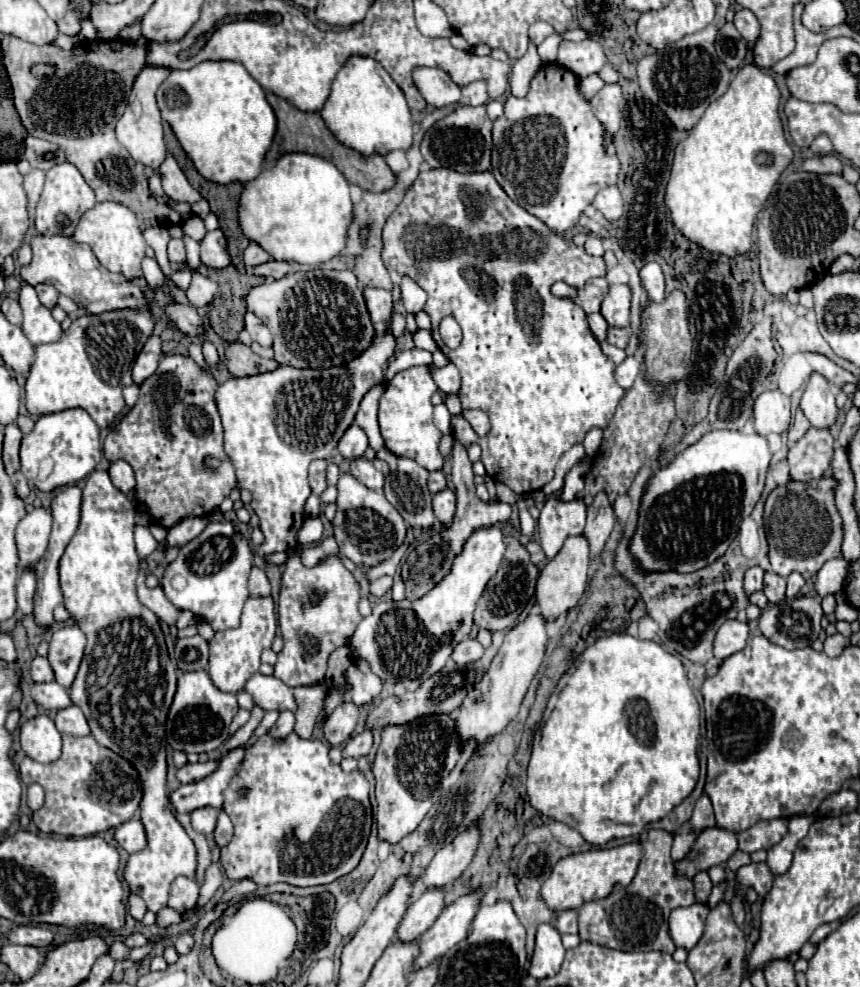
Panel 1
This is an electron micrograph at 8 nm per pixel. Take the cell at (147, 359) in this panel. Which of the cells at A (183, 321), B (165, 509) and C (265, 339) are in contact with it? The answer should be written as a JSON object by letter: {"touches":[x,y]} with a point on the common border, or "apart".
{"A":"apart","B":{"touches":[154,372]},"C":"apart"}

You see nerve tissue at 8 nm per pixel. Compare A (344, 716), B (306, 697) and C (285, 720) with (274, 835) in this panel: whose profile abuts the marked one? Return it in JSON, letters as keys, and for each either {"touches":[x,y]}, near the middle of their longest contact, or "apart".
{"A":{"touches":[325,741]},"B":{"touches":[301,737]},"C":{"touches":[279,739]}}

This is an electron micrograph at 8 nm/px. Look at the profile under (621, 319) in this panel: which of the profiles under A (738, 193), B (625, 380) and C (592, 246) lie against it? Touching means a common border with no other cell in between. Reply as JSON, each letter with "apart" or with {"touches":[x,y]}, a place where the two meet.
{"A":"apart","B":"apart","C":"apart"}

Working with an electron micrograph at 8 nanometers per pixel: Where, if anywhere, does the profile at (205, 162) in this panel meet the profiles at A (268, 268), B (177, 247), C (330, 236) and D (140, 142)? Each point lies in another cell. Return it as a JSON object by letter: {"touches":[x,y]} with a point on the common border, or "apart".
{"A":"apart","B":"apart","C":{"touches":[255,177]},"D":{"touches":[155,97]}}

